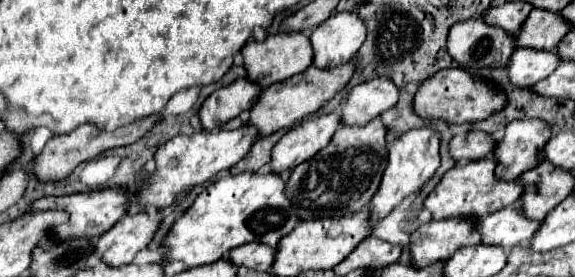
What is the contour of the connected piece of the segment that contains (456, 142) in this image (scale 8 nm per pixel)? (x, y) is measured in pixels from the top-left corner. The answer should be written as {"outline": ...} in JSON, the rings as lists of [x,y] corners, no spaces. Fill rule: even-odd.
{"outline":[[[469,130],[453,136],[449,150],[455,160],[479,160],[495,152],[497,140],[483,130]]]}

